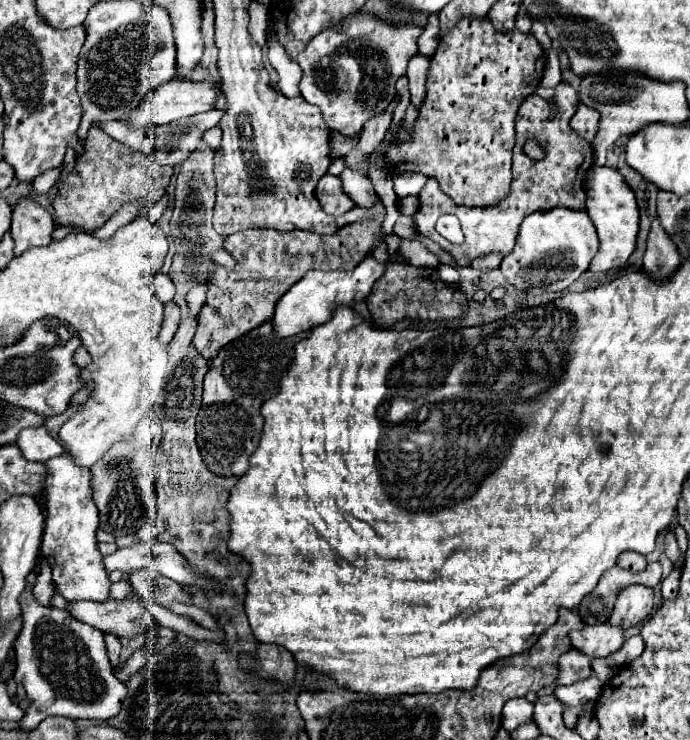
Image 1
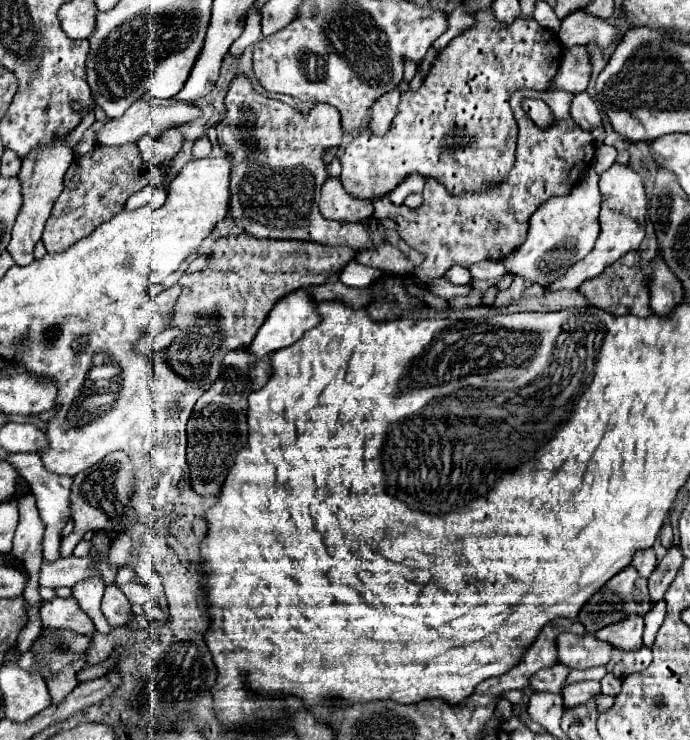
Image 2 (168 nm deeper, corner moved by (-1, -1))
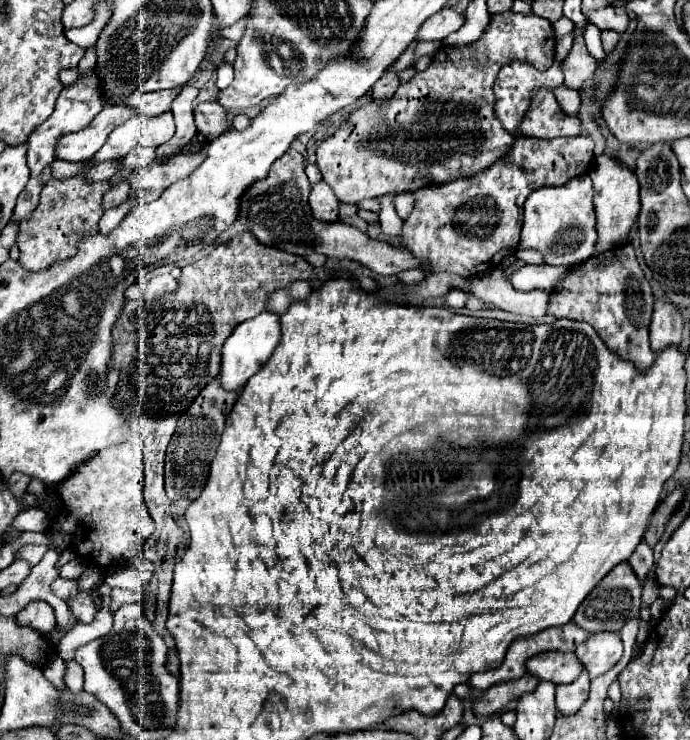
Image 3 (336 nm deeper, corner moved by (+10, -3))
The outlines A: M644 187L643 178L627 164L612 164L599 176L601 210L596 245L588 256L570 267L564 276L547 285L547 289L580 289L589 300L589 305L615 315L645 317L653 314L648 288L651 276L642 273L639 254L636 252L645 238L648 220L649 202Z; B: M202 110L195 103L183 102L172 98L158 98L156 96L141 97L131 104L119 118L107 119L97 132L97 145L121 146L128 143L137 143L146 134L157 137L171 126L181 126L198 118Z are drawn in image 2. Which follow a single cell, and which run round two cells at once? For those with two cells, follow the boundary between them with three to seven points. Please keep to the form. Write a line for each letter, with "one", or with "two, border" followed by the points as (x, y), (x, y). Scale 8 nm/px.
A: two, border (635, 251), (628, 252), (616, 259), (600, 273), (586, 280), (578, 288)
B: one

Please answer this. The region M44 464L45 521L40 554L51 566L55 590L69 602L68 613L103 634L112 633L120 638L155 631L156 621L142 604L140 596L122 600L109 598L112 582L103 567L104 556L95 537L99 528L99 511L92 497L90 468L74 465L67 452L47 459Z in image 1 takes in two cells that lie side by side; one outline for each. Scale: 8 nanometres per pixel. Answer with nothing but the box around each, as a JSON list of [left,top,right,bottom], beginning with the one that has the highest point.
[[40,452,111,602],[67,596,157,637]]

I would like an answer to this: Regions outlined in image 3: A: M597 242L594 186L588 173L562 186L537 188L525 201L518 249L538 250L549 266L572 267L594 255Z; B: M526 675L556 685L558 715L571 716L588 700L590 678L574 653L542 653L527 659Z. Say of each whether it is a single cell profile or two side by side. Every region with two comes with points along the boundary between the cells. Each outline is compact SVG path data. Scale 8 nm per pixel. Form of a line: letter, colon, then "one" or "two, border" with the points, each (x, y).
A: one
B: two, border (583, 671), (570, 682), (556, 685)

